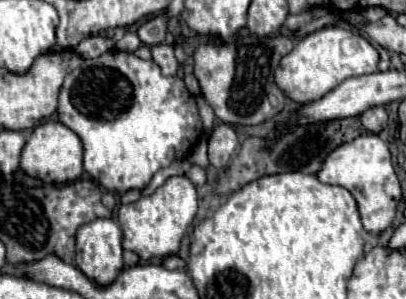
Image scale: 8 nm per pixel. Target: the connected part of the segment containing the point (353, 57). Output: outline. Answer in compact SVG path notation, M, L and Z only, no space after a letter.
M325 26L301 38L295 48L283 58L283 66L277 68L277 86L285 94L291 96L297 104L307 104L317 98L323 98L333 86L339 86L343 80L351 76L363 76L377 72L379 52L369 44L361 34L341 28L341 26Z

